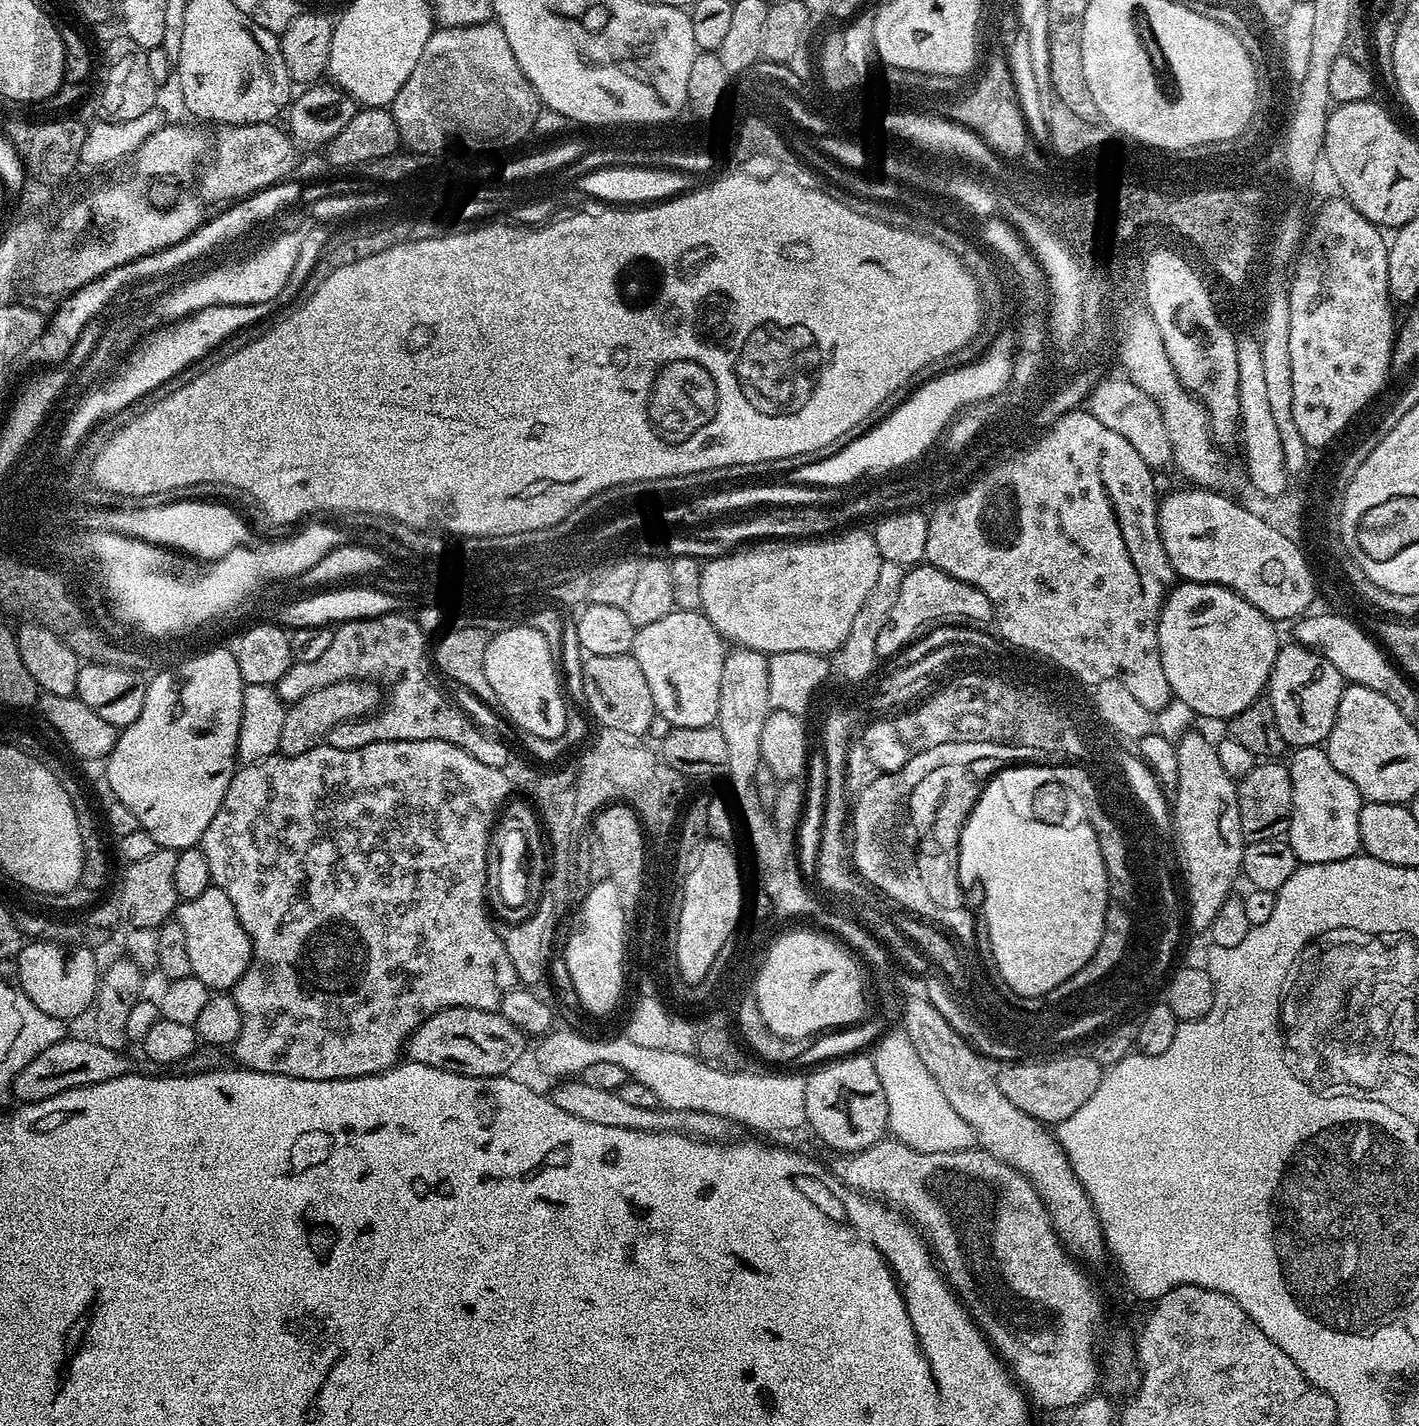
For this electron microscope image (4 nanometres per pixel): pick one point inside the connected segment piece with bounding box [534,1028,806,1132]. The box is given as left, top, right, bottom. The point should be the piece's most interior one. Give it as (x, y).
(679, 1080)

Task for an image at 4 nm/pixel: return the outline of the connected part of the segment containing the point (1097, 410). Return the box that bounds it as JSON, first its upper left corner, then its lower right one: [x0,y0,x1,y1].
[1086,378,1173,470]

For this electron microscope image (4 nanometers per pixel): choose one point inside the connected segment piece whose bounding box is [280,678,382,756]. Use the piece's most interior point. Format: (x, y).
(343, 699)

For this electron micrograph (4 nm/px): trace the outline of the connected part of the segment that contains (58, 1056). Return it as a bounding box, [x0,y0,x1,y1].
[11,1038,128,1104]

